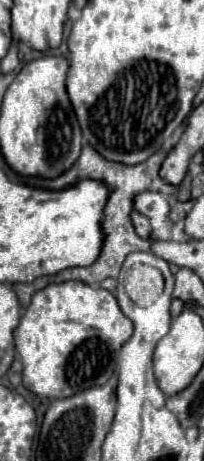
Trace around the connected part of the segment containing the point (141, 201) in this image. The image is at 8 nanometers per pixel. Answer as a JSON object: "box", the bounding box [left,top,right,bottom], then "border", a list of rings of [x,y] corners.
{"box":[134,191,170,217],"border":[[[144,191],[134,197],[134,209],[140,211],[146,217],[154,215],[164,215],[170,209],[170,201],[166,195],[156,193],[156,191]]]}

